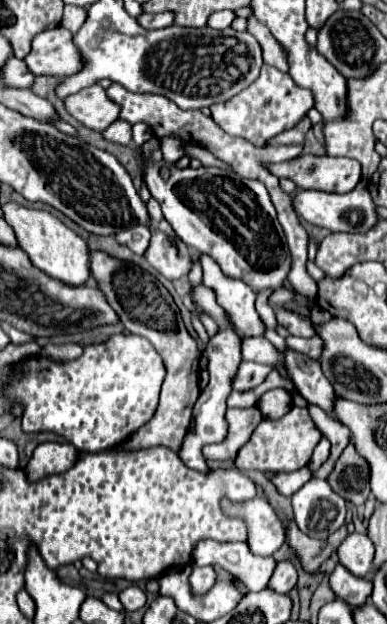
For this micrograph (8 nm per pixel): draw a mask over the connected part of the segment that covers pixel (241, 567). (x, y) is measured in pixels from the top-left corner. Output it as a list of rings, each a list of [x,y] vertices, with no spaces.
[[[203,539],[195,545],[191,553],[191,565],[221,567],[245,581],[249,591],[265,589],[271,573],[275,571],[273,557],[257,557],[249,553],[247,543],[219,543],[213,539]]]

